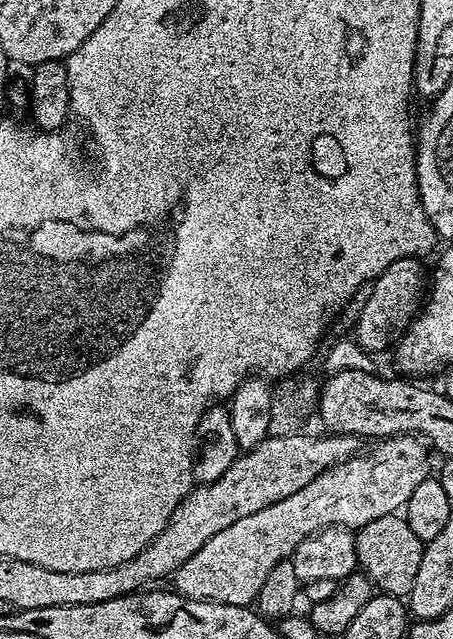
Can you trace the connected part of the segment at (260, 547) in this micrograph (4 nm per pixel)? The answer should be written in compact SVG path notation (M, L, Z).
M391 435L374 442L372 446L370 451L362 450L319 473L315 481L291 493L291 497L283 497L283 501L275 501L275 505L267 505L267 509L259 509L259 513L251 513L251 517L243 517L235 521L235 525L227 525L223 533L215 533L215 537L211 537L211 541L207 541L207 545L203 545L203 549L195 553L195 557L191 557L175 572L177 594L185 595L190 601L205 599L208 603L226 603L239 605L243 609L248 608L248 603L256 604L263 581L267 579L272 567L288 560L299 541L325 527L360 529L363 525L375 521L375 517L398 514L411 497L411 493L415 493L415 485L430 478L430 448L415 435Z

